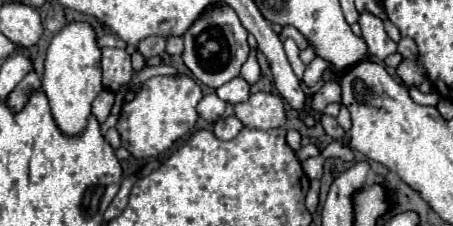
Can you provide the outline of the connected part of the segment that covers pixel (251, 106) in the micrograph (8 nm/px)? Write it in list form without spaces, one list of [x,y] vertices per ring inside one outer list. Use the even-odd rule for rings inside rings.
[[[264,91],[252,93],[246,103],[234,105],[234,115],[244,123],[244,127],[254,129],[274,129],[286,123],[282,97]]]

